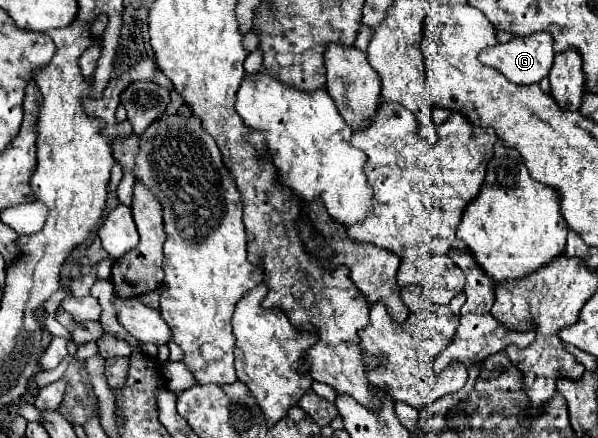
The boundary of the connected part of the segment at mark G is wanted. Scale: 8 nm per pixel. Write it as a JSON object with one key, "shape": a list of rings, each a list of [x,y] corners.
{"shape":[[[534,32],[526,38],[514,38],[506,44],[486,48],[480,54],[480,60],[486,66],[492,66],[498,72],[502,72],[510,82],[520,84],[520,86],[528,86],[528,84],[538,84],[542,78],[548,76],[552,62],[554,62],[554,48],[552,46],[554,46],[554,42],[552,42],[552,36],[548,32]]]}

